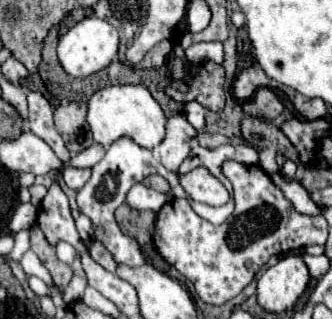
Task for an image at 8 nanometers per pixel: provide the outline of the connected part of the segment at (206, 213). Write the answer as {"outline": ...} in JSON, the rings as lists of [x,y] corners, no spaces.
{"outline":[[[234,199],[228,201],[228,203],[222,205],[222,207],[208,207],[208,205],[202,205],[202,203],[196,203],[196,201],[190,201],[190,203],[192,203],[192,209],[194,209],[202,219],[206,219],[206,221],[210,221],[210,223],[214,223],[214,225],[224,223],[224,221],[232,215],[232,211],[234,211]]]}

